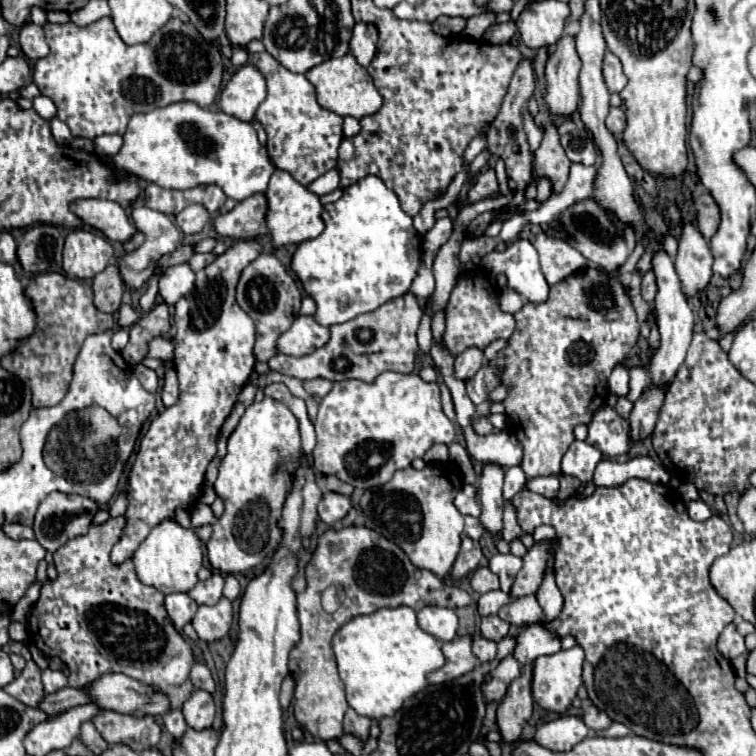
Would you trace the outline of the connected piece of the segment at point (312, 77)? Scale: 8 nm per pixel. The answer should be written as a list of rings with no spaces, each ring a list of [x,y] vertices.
[[[346,53],[344,57],[338,57],[338,59],[328,59],[316,67],[312,67],[310,71],[306,71],[306,79],[316,87],[318,103],[332,113],[338,113],[342,117],[350,115],[350,117],[362,119],[364,115],[372,115],[380,109],[382,97],[380,97],[378,89],[374,87],[372,77],[368,75],[368,71],[364,67],[360,67],[356,63],[356,59],[352,59],[350,53]]]

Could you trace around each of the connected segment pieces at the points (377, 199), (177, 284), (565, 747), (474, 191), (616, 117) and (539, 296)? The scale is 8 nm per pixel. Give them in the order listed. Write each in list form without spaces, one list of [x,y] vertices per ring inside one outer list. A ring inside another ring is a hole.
[[[368,175],[346,187],[338,201],[324,205],[322,221],[324,231],[316,239],[300,243],[292,255],[292,271],[300,279],[304,291],[316,301],[314,319],[320,325],[330,327],[346,323],[408,293],[420,267],[420,239],[412,227],[412,217],[402,211],[396,193],[388,189],[380,177]]]
[[[188,263],[168,267],[168,271],[164,271],[158,281],[158,293],[162,295],[166,305],[174,305],[180,297],[190,293],[192,287],[194,287],[194,271],[188,267]]]
[[[562,715],[540,725],[534,739],[544,747],[552,747],[552,751],[570,751],[576,743],[588,737],[588,731],[590,729],[584,725],[580,717]]]
[[[488,169],[486,173],[480,173],[478,179],[474,181],[474,185],[470,187],[468,201],[476,203],[476,201],[492,197],[492,195],[498,195],[498,181],[496,181],[494,169]]]
[[[612,107],[610,109],[610,115],[606,119],[606,127],[612,131],[614,137],[622,135],[622,131],[626,127],[626,115],[624,115],[624,111],[620,107]]]
[[[516,239],[506,245],[506,251],[492,251],[480,261],[490,273],[504,273],[508,287],[518,291],[532,303],[548,299],[548,283],[540,271],[538,251],[528,239]]]

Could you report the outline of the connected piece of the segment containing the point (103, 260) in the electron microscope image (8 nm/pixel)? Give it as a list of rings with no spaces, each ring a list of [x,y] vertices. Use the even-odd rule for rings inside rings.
[[[74,229],[66,235],[62,269],[68,277],[92,279],[112,261],[114,249],[110,241],[94,231]]]

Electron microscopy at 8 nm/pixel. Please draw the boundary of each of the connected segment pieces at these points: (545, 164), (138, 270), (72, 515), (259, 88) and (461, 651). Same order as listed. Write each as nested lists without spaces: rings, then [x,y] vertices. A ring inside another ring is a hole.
[[[550,123],[544,129],[544,137],[542,137],[540,147],[534,151],[534,169],[540,177],[552,179],[554,193],[560,193],[562,187],[566,185],[570,165],[572,165],[558,141],[560,141],[558,127],[554,123]]]
[[[136,205],[136,207],[132,207],[131,219],[136,229],[146,235],[146,239],[144,239],[144,243],[142,243],[136,251],[126,253],[124,257],[120,257],[120,259],[118,259],[118,267],[120,267],[120,275],[122,275],[124,283],[126,283],[130,289],[140,289],[140,287],[150,279],[150,275],[152,275],[152,271],[154,271],[154,267],[156,267],[156,261],[158,261],[164,253],[172,253],[172,251],[178,247],[178,243],[180,243],[182,237],[180,237],[180,229],[178,229],[164,213],[154,211],[154,209],[148,209],[146,205]]]
[[[50,493],[38,507],[36,517],[34,517],[34,533],[36,533],[36,541],[50,553],[54,553],[58,547],[62,547],[66,541],[78,537],[78,535],[86,535],[92,519],[98,511],[98,505],[94,499],[90,497],[82,497],[82,495],[66,495],[66,493]]]
[[[250,63],[240,67],[228,85],[220,93],[220,111],[232,115],[240,121],[252,121],[254,111],[264,101],[266,83],[260,71],[256,71]]]
[[[462,635],[456,637],[454,641],[444,643],[442,653],[446,657],[444,667],[428,673],[428,683],[432,685],[440,685],[460,675],[466,675],[478,665],[478,657],[472,655],[472,635]]]

